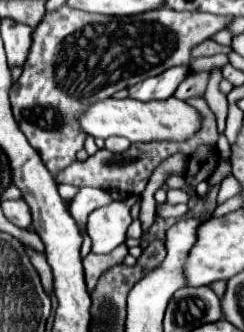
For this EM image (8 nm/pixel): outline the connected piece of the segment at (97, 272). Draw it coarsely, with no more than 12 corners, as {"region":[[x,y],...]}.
{"region":[[124,243],[106,255],[88,253],[82,259],[88,291],[106,269],[122,263]]}

